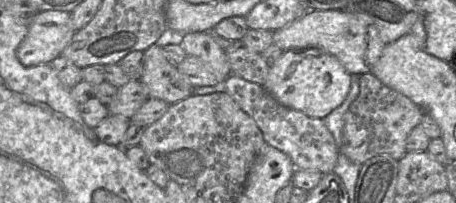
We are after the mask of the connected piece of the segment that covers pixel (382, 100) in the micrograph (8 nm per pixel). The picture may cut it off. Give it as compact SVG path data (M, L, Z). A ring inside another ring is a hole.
M371 72L359 76L359 85L359 95L344 116L344 143L340 153L359 165L377 155L389 155L397 161L400 160L407 153L406 139L409 133L420 125L425 112L408 97L384 85Z

